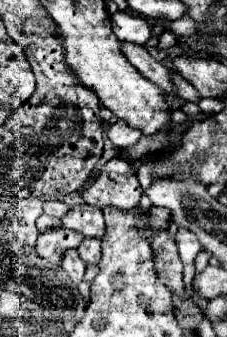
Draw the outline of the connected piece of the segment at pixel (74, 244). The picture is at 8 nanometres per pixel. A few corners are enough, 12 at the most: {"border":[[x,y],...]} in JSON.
{"border":[[68,228],[38,236],[36,252],[60,264],[62,252],[78,248],[84,236]]}

